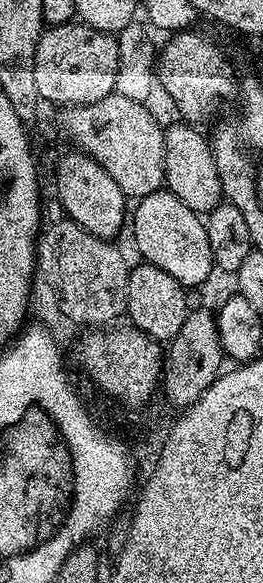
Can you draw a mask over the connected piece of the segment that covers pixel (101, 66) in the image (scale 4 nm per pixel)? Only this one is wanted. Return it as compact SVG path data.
M66 24L63 26L48 27L48 29L46 29L41 35L39 48L35 48L35 84L39 87L39 96L46 103L54 102L55 105L61 106L60 108L68 108L71 106L90 106L99 100L103 100L108 94L114 93L116 88L116 72L119 70L119 50L120 44L118 39L114 37L112 33L103 30L96 30L95 28L91 28L84 24Z

